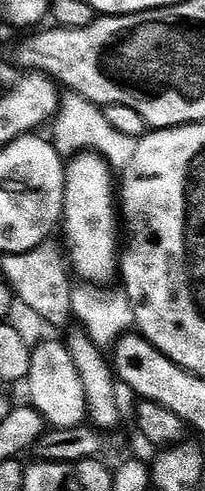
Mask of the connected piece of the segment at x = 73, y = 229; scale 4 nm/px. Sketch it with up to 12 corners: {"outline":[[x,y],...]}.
{"outline":[[90,151],[66,166],[63,232],[74,272],[118,275],[113,167]]}

